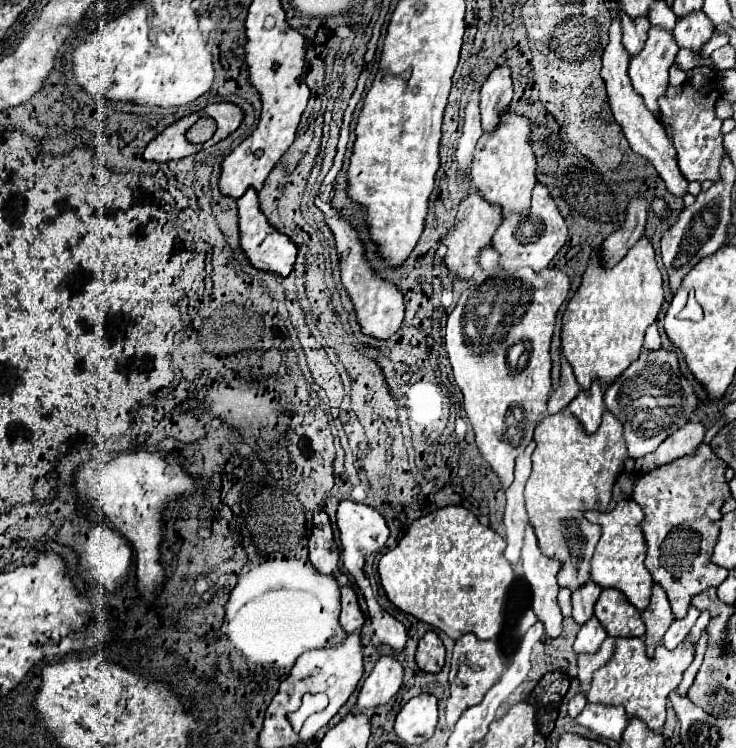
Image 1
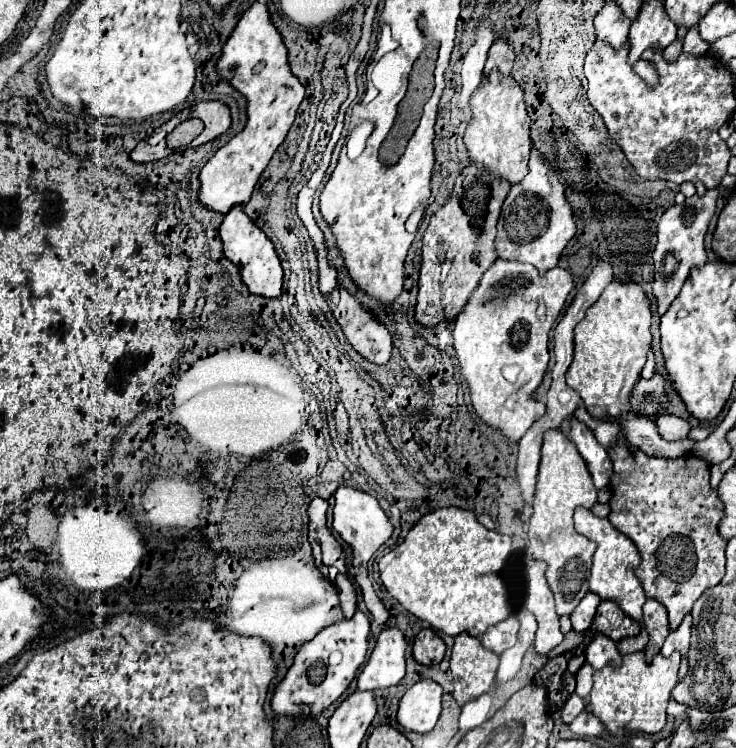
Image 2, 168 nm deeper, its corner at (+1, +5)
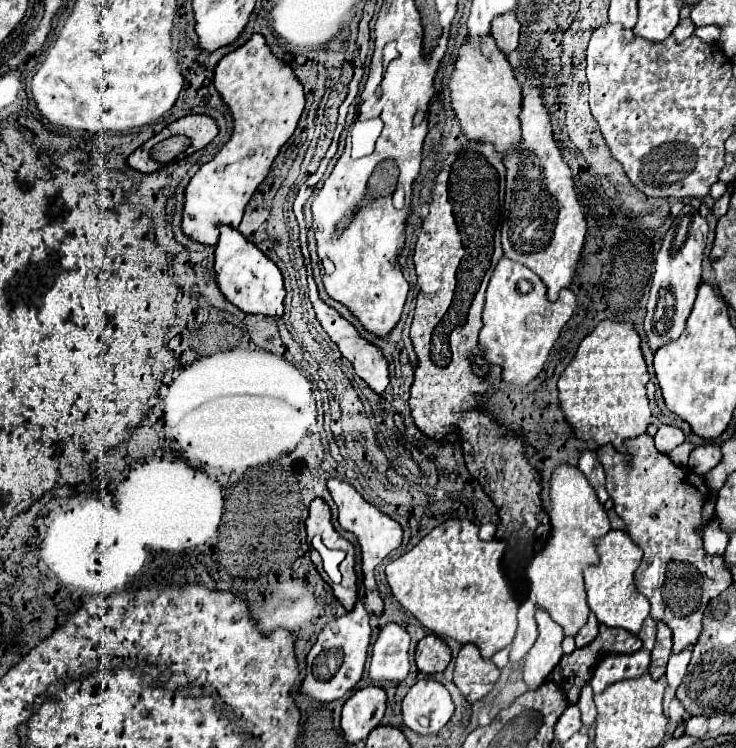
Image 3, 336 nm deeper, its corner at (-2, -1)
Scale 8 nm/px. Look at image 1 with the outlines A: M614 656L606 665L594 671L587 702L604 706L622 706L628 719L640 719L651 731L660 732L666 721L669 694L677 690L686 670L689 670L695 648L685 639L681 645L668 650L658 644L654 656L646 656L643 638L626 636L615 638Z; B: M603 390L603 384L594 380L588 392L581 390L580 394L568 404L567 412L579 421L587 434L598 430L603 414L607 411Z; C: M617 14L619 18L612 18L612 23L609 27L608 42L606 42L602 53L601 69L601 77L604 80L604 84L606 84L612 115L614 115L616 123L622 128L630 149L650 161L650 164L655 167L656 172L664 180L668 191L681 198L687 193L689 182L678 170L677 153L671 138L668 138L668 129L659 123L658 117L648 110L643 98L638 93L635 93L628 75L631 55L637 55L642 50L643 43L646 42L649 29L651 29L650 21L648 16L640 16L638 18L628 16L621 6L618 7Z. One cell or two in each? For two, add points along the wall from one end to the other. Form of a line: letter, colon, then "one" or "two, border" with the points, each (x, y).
A: one
B: one
C: two, border (619, 18), (622, 32), (621, 43), (630, 55)

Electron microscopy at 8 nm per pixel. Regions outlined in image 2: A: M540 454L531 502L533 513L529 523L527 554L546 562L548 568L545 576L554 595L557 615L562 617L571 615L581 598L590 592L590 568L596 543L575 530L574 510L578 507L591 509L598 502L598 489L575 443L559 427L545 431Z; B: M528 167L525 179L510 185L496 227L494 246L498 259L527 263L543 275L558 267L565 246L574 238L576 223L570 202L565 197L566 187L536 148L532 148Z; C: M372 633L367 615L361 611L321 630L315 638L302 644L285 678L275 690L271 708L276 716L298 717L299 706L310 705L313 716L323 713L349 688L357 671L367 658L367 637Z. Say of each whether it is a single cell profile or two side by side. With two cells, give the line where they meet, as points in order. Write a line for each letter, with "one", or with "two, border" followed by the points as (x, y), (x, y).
A: one
B: one
C: one

